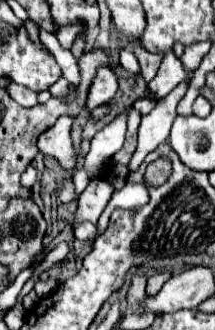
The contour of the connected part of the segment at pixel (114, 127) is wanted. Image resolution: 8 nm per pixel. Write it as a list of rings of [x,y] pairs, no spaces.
[[[132,103],[126,105],[126,109],[120,115],[116,115],[106,127],[102,127],[94,135],[92,147],[84,161],[84,167],[88,167],[88,171],[96,171],[96,167],[100,167],[100,163],[108,161],[116,151],[122,149],[124,135],[126,135],[126,119],[128,119],[130,109],[132,109]]]

